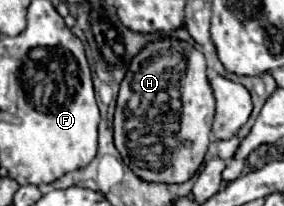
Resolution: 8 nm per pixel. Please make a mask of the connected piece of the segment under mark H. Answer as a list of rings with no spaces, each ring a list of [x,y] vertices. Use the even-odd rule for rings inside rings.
[[[175,38],[153,42],[131,60],[117,98],[113,138],[123,162],[141,180],[181,184],[201,168],[215,114],[215,98],[205,70],[203,54]],[[167,122],[177,128],[167,128]]]

